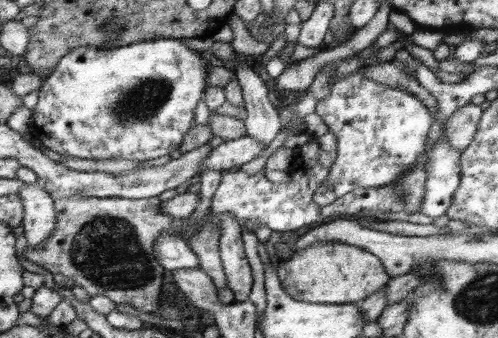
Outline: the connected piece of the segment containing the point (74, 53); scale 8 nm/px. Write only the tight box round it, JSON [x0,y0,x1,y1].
[29,38,211,163]

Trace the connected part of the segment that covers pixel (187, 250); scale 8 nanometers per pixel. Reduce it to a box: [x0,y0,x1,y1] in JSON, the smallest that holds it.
[154,232,199,271]

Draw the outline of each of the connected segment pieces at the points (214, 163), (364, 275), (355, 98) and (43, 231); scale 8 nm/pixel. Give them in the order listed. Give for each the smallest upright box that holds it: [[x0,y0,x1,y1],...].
[[200,135,264,173],[277,240,391,304],[313,65,434,206],[18,184,56,246]]

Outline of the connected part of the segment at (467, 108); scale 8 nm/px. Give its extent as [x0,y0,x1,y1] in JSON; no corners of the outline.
[445,102,482,153]

